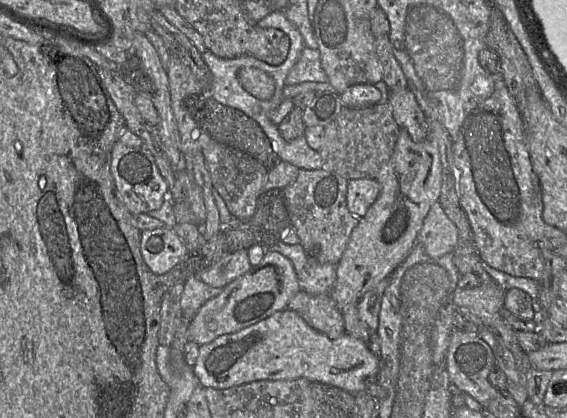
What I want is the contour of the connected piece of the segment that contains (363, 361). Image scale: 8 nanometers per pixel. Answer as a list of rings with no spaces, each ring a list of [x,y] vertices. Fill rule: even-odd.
[[[288,308],[240,331],[221,335],[212,342],[201,345],[193,366],[193,372],[202,387],[226,389],[259,380],[306,378],[310,382],[334,386],[352,394],[366,391],[383,400],[386,391],[377,382],[378,371],[379,357],[363,341],[346,333],[337,339],[331,339],[309,326],[297,312]]]

